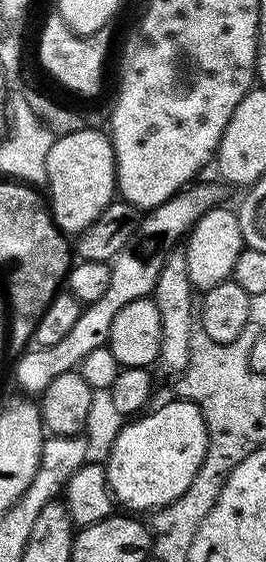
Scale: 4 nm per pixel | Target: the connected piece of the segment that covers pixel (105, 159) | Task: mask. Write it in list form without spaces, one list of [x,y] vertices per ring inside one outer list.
[[[86,127],[71,135],[57,137],[46,148],[43,158],[45,177],[49,180],[47,204],[53,222],[66,235],[85,232],[99,215],[115,200],[117,193],[117,157],[113,154],[113,142],[97,129]]]

